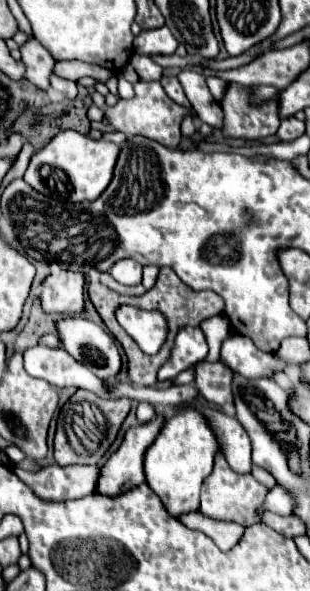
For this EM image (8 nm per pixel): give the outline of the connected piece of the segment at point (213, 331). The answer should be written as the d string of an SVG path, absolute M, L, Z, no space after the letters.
M210 318L206 319L200 324L200 328L203 331L208 346L209 353L205 358L205 361L214 363L220 360L221 343L231 334L231 326L229 323L223 325L218 322L218 319Z

